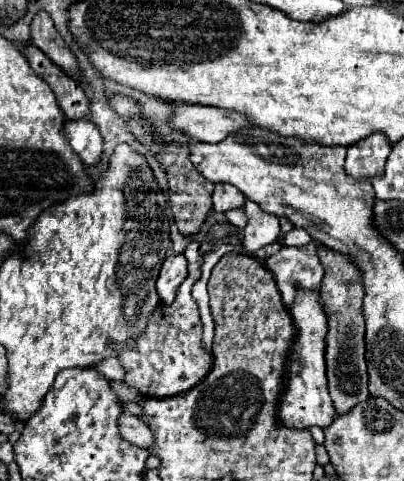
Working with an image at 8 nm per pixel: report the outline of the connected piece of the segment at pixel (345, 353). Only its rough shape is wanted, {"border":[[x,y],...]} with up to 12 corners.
{"border":[[319,246],[335,410],[369,398],[361,272]]}

